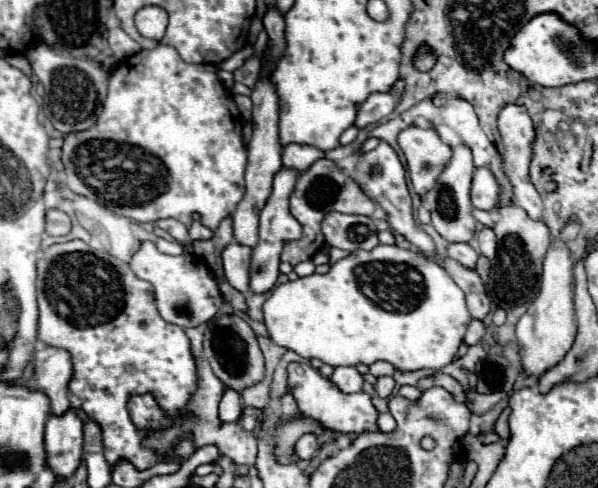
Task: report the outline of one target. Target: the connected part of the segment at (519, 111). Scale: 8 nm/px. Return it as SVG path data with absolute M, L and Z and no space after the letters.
M519 103L503 105L501 111L499 111L499 117L497 117L497 129L499 129L499 135L501 135L501 141L499 141L497 149L499 149L501 161L503 161L503 171L505 171L507 179L511 181L511 187L513 187L515 205L523 207L529 213L529 217L543 219L541 195L537 195L537 189L533 187L533 183L529 179L529 163L533 159L535 127L533 127L533 121L531 121L531 117L527 113L527 107L519 105Z

